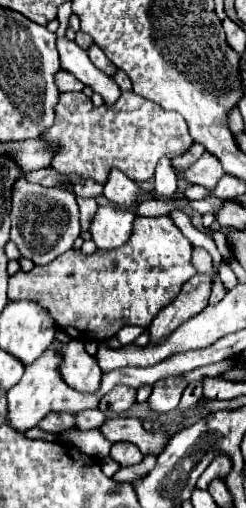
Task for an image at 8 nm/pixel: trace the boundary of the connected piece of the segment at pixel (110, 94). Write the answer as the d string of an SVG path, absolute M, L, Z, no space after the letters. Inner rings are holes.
M58 37L56 41L62 69L70 71L76 79L80 79L84 85L90 85L96 93L104 97L104 103L114 103L121 95L121 89L108 77L104 75L94 63L88 59L86 51L78 47L68 37Z

